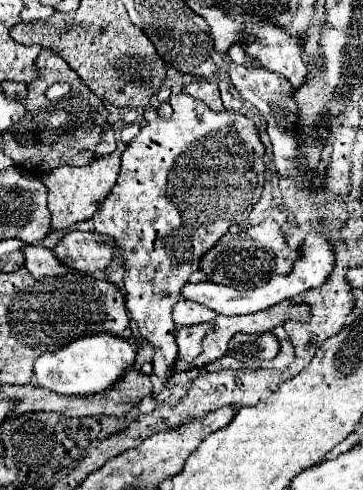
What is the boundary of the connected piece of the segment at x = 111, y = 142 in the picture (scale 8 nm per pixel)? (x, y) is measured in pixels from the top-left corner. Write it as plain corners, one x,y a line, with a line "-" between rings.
114,124
114,126
106,126
106,130
104,130
104,138
102,138
102,142
98,144
98,148
94,150
94,158
106,156
106,154
110,154
110,152
114,152
114,150
116,150
114,130
116,130
116,124

